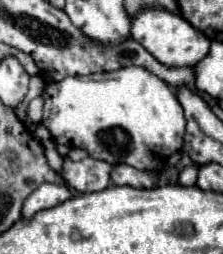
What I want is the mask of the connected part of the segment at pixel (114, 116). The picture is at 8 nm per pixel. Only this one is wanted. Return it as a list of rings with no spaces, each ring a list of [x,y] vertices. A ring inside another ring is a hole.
[[[141,66],[93,76],[65,76],[43,90],[43,120],[55,142],[87,148],[89,156],[141,170],[161,170],[179,160],[185,116],[175,92],[159,76]]]

